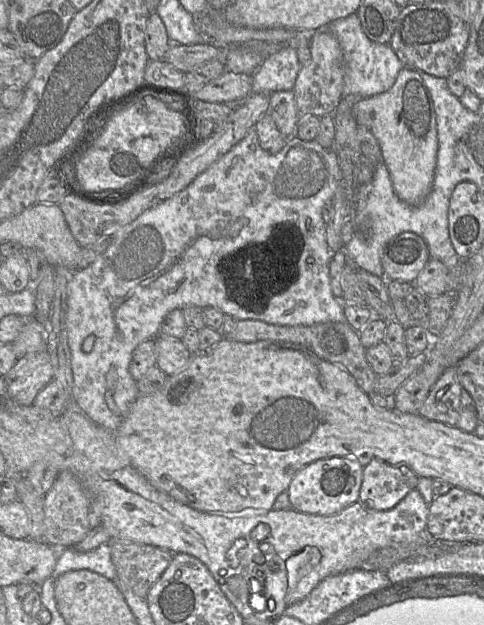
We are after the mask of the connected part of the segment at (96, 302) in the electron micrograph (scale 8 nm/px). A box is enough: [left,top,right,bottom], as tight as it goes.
[66,127,346,432]

